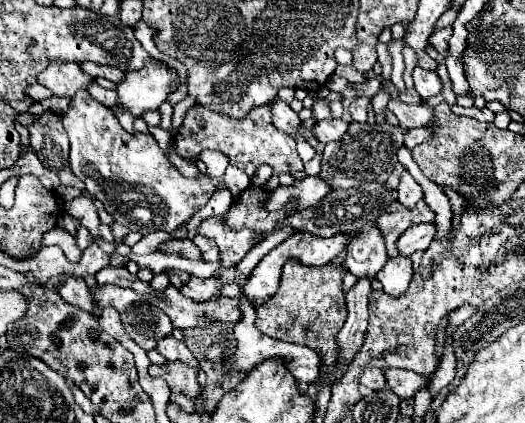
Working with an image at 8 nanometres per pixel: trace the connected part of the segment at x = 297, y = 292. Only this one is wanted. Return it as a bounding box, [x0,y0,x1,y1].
[255,262,347,366]

